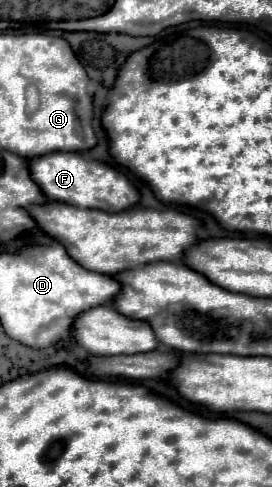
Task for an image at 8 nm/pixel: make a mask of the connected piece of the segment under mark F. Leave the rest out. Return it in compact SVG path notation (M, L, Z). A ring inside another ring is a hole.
M53 152L29 162L31 178L41 186L49 200L77 204L79 208L105 208L105 212L121 212L121 208L135 208L141 204L139 190L125 174L107 164L83 158L77 152Z

